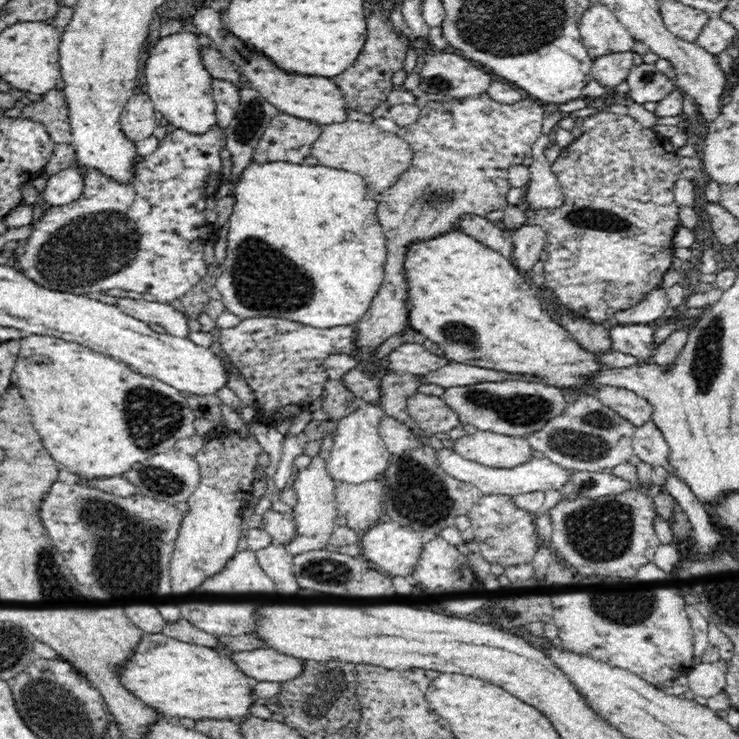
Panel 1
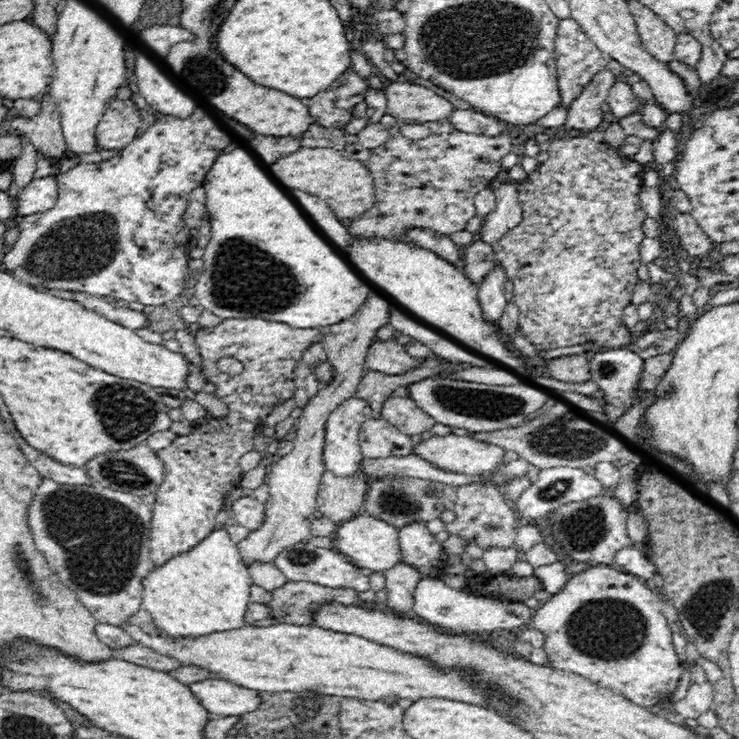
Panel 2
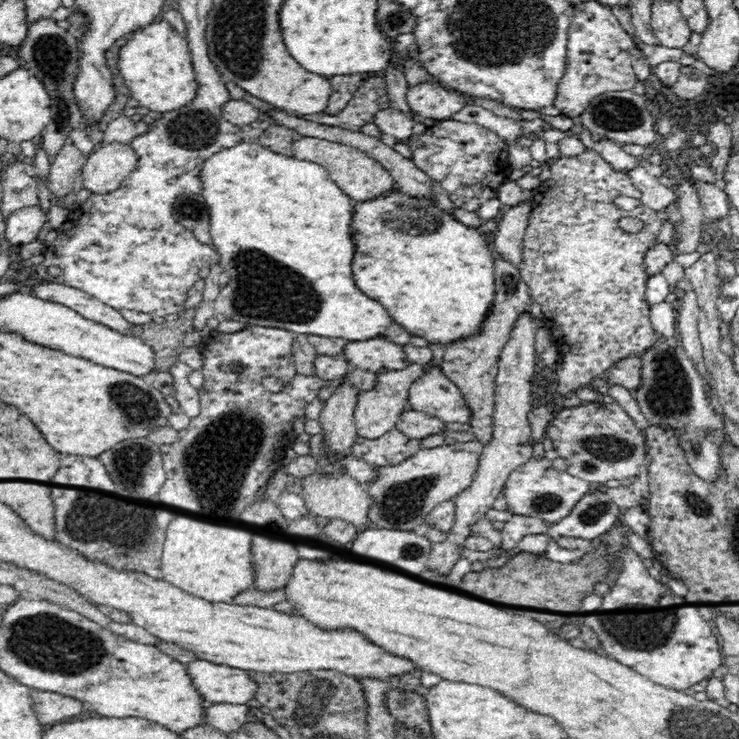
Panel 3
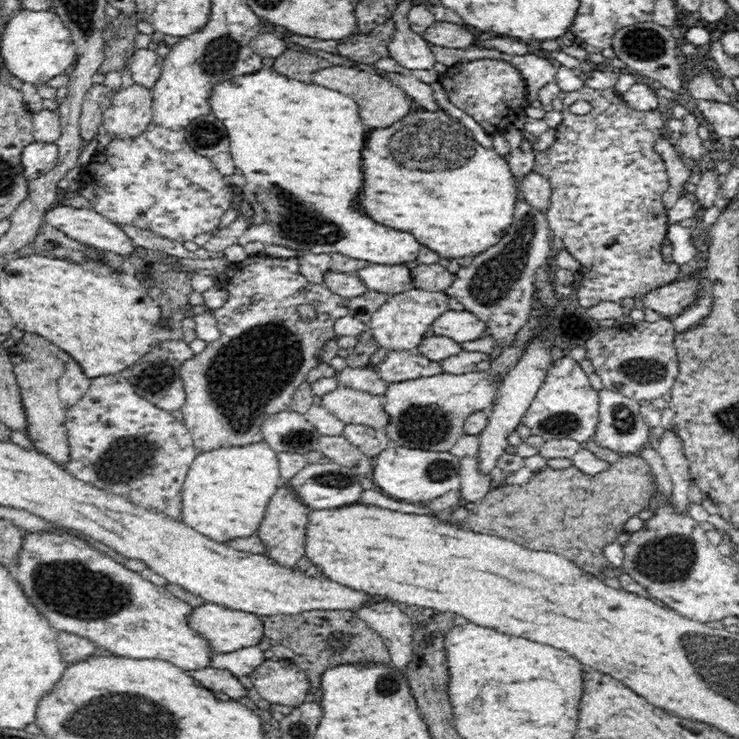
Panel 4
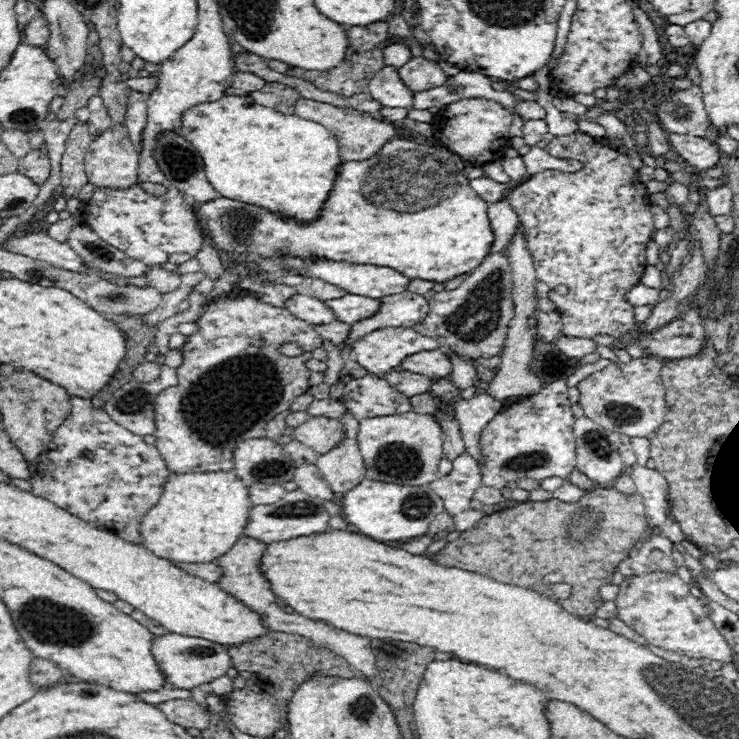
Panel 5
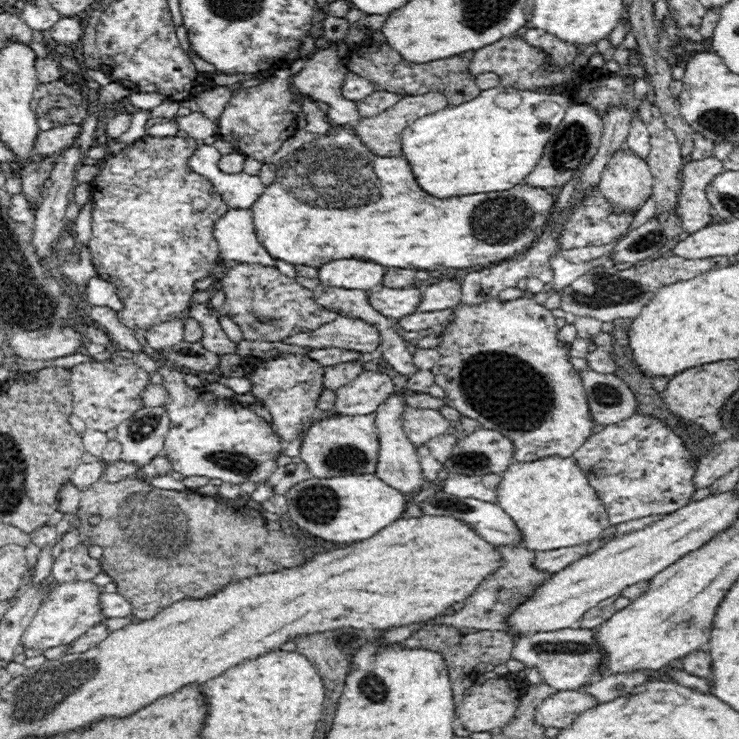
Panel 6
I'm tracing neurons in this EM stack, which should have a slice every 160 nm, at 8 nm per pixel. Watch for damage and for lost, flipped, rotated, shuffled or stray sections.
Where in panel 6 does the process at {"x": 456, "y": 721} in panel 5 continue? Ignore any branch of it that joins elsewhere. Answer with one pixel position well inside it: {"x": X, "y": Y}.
{"x": 262, "y": 715}

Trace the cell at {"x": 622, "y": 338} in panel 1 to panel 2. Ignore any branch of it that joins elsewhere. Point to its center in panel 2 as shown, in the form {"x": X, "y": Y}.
{"x": 617, "y": 371}

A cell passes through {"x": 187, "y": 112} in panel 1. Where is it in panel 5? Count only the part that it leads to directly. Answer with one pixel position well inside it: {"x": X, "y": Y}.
{"x": 158, "y": 10}

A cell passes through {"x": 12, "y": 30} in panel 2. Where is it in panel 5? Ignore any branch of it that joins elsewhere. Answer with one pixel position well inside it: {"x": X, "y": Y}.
{"x": 19, "y": 98}

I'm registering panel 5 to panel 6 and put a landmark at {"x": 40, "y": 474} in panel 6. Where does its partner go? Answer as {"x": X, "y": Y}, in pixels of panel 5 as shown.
{"x": 698, "y": 474}

